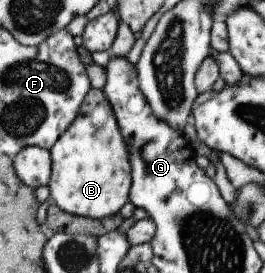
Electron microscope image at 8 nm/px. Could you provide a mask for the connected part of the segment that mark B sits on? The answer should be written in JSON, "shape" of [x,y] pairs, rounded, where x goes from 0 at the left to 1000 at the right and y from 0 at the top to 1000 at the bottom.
{"shape":[[[340,319],[283,432],[181,553],[192,582],[185,725],[238,777],[381,806],[445,780],[483,736],[498,652],[475,520],[385,330]]]}

